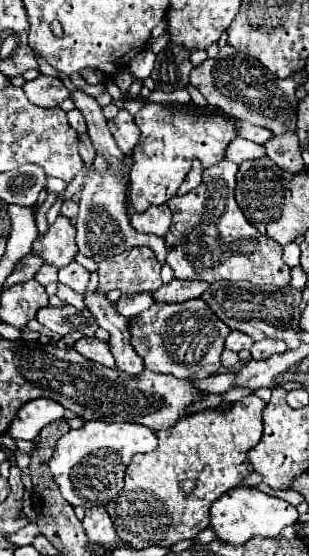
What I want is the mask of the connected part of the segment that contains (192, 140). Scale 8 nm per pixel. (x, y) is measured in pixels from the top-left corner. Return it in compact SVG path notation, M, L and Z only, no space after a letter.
M146 103L136 113L136 125L142 135L132 151L134 167L130 173L130 205L138 213L146 211L150 205L162 205L172 199L194 159L200 159L204 167L220 163L228 143L236 137L232 119L220 111L214 115L198 113L194 103L188 103L188 111L170 111L160 103Z

